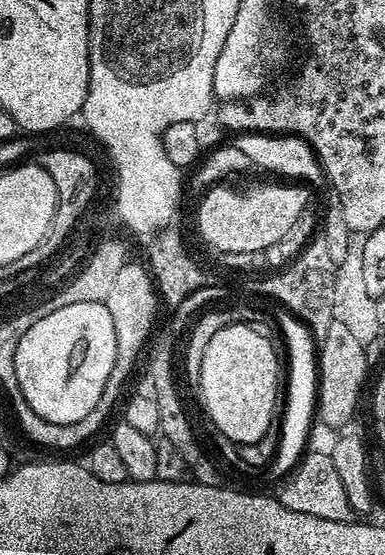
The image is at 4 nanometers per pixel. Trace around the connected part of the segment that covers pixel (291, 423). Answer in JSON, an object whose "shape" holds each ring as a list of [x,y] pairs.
{"shape":[[[280,309],[276,315],[278,327],[284,339],[286,353],[286,382],[284,385],[284,404],[282,411],[290,411],[290,407],[296,407],[296,413],[283,413],[279,447],[276,450],[276,457],[270,467],[274,476],[285,476],[294,469],[303,456],[312,421],[314,423],[318,407],[319,394],[319,366],[318,347],[309,340],[307,330],[303,328],[300,318],[288,310]]]}

